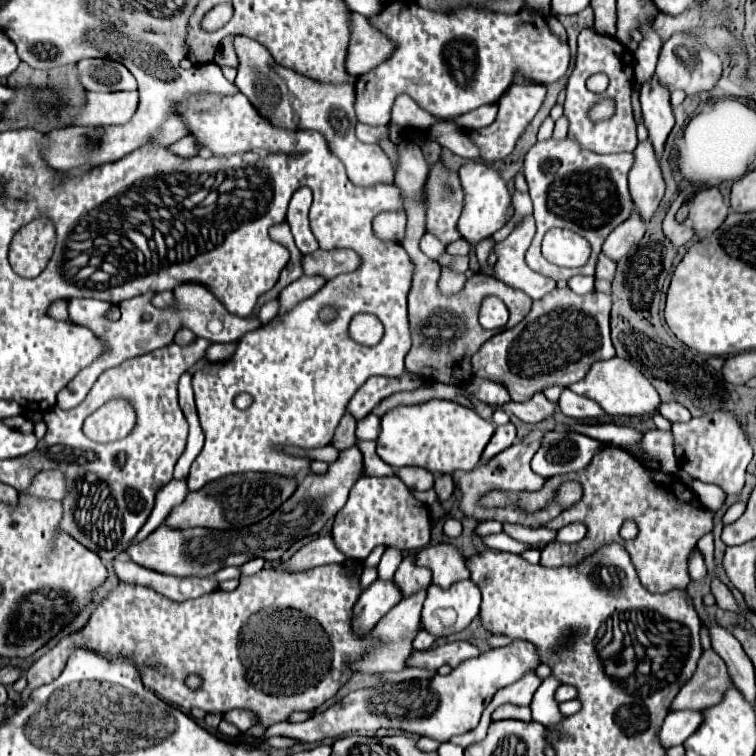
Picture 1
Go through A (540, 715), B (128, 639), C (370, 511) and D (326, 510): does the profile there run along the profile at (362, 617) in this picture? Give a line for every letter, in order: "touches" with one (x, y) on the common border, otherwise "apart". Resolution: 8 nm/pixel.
A: apart
B: touches (352, 617)
C: apart
D: apart

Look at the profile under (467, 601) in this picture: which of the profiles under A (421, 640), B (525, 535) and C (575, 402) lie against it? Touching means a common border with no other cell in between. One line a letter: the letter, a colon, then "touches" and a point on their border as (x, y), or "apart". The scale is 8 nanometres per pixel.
A: touches (431, 634)
B: apart
C: apart

